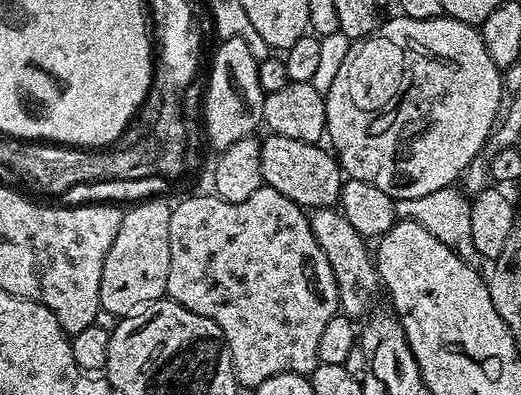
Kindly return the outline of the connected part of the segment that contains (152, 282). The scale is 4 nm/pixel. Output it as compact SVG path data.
M152 198L150 200L140 200L132 203L130 207L124 211L123 221L121 222L121 230L117 230L117 238L113 238L113 246L109 246L109 254L105 254L105 266L101 266L101 298L99 299L100 309L117 317L132 316L137 314L148 304L154 300L164 299L167 291L167 279L169 278L169 218L171 217L172 205L166 204L166 199Z

